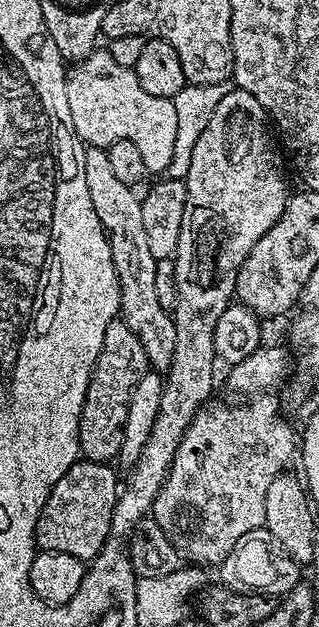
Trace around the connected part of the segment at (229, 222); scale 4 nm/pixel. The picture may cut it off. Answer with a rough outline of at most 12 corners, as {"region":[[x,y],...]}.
{"region":[[219,99],[184,178],[175,355],[115,503],[152,514],[213,391],[215,323],[291,196],[259,99]]}

